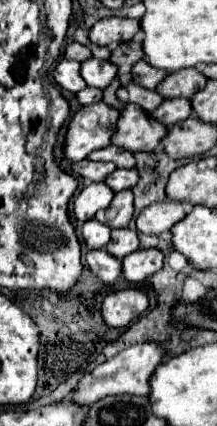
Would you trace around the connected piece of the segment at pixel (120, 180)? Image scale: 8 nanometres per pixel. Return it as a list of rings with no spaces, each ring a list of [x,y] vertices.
[[[131,168],[131,170],[115,170],[113,174],[109,174],[105,178],[105,184],[113,190],[113,192],[121,192],[121,190],[127,190],[127,188],[133,188],[137,184],[137,170]]]

